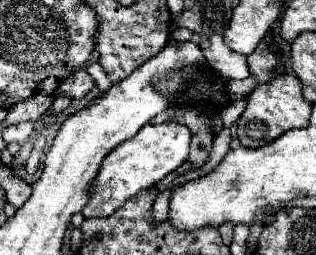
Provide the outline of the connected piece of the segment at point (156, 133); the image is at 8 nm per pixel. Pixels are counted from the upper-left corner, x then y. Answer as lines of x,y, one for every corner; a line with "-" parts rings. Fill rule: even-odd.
163,122
157,126
145,124
133,138
125,140
105,156
97,178
89,188
89,202
83,208
85,218
111,216
123,206
121,204
123,196
127,202
137,192
155,186
159,180
163,180
167,174
177,170
187,160
189,144
191,144
191,132
183,124
177,122

